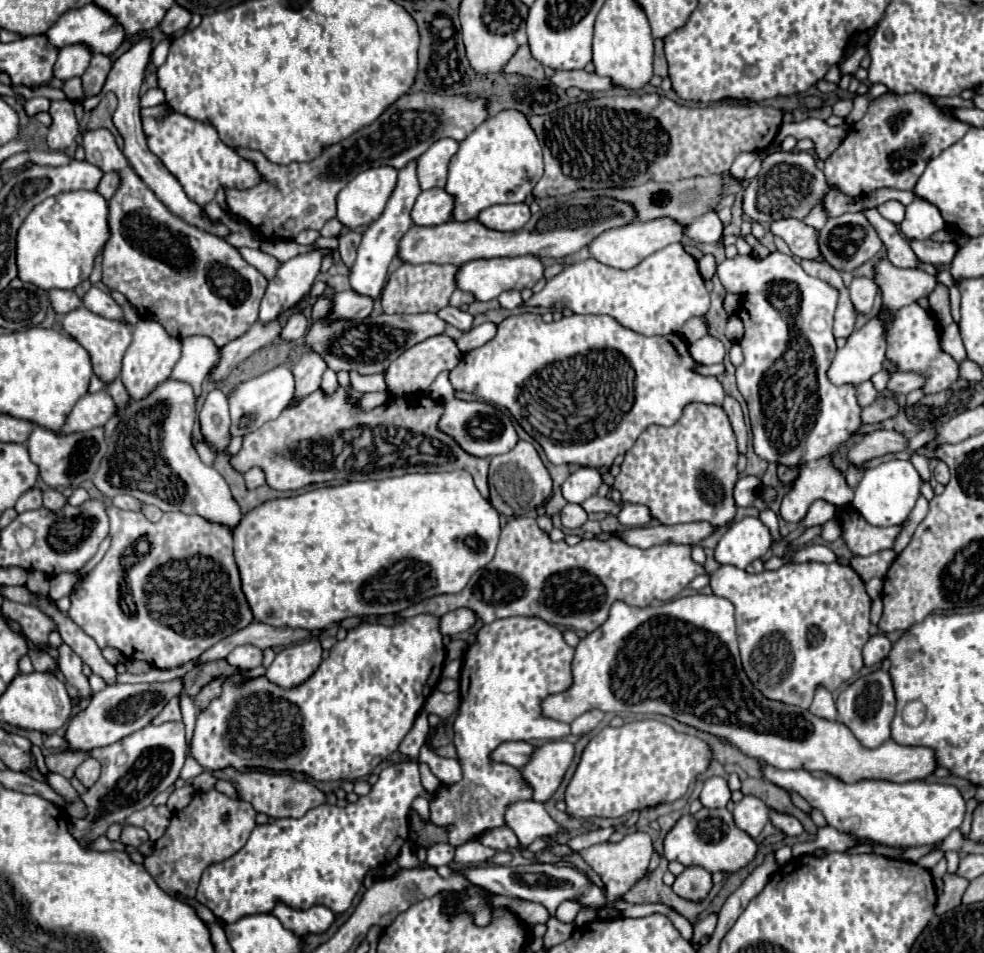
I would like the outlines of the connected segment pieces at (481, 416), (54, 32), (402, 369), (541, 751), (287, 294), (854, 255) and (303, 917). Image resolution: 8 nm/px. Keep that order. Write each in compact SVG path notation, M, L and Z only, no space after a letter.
M449 400L443 404L445 414L441 414L441 430L449 434L467 454L473 454L477 458L489 458L497 454L509 452L517 444L517 432L511 424L511 420L497 410L495 406L487 402L465 402L465 400Z
M87 4L83 8L75 8L75 10L67 10L53 26L49 26L49 30L45 32L45 40L49 48L57 48L61 50L63 46L71 46L71 44L83 44L87 46L93 54L105 54L111 56L121 44L123 44L123 28L117 24L117 20L107 14L105 10L101 10L95 4Z
M437 334L433 338L427 338L425 342L419 342L417 346L411 346L397 360L393 360L385 372L385 384L389 394L393 396L421 394L431 386L431 382L437 378L439 372L453 368L455 368L455 340L449 338L447 334Z
M555 740L539 746L531 756L529 764L521 768L523 778L533 786L533 800L545 804L551 800L555 790L573 762L575 746L567 740Z
M309 252L281 264L277 276L269 280L265 298L261 300L259 320L263 324L277 320L283 312L293 308L303 296L309 294L319 274L321 256L323 252Z
M849 212L827 220L823 230L819 232L819 246L821 246L821 258L825 258L825 264L833 266L839 272L853 272L865 262L869 262L881 250L883 242L879 240L875 228L867 222L865 214Z
M277 904L271 910L271 914L279 918L279 922L287 930L293 930L293 934L301 934L301 936L321 934L335 920L335 914L327 906L313 906L309 910L293 910L285 904Z

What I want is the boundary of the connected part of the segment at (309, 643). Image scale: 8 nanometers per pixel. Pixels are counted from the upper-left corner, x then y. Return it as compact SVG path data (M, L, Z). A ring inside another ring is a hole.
M317 638L297 642L277 652L265 676L281 688L293 688L305 682L321 662L321 644Z

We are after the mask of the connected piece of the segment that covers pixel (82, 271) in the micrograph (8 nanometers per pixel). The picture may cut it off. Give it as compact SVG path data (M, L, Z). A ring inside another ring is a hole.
M77 190L51 196L43 200L35 210L25 218L17 234L17 268L23 282L41 286L41 290L73 290L81 280L89 280L89 274L95 264L95 256L105 248L109 240L109 206L99 192Z

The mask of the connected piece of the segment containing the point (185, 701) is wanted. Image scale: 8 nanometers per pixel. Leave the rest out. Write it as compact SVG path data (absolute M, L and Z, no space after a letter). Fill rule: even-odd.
M181 696L181 712L183 712L183 722L187 726L187 740L191 742L191 734L193 734L193 726L195 726L195 718L199 710L189 696Z

